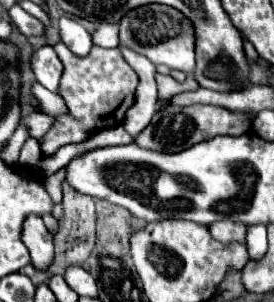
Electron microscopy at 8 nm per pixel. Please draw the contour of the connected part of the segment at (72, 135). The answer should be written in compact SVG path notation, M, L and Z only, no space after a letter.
M58 42L54 50L64 64L58 94L66 100L70 114L58 116L50 132L46 132L46 136L40 140L40 148L44 156L54 154L64 144L86 140L92 132L96 132L102 126L120 124L124 120L126 110L134 104L134 90L138 84L138 76L124 60L120 48L106 50L100 46L92 46L90 54L84 58L72 54L62 42Z

